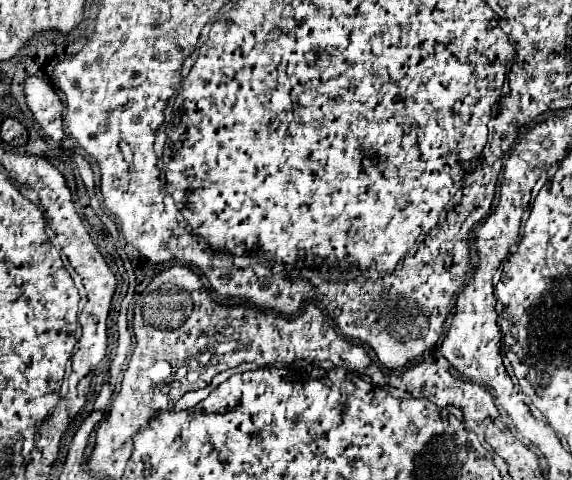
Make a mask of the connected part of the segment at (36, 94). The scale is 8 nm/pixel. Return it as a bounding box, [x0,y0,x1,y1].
[25,77,65,143]

